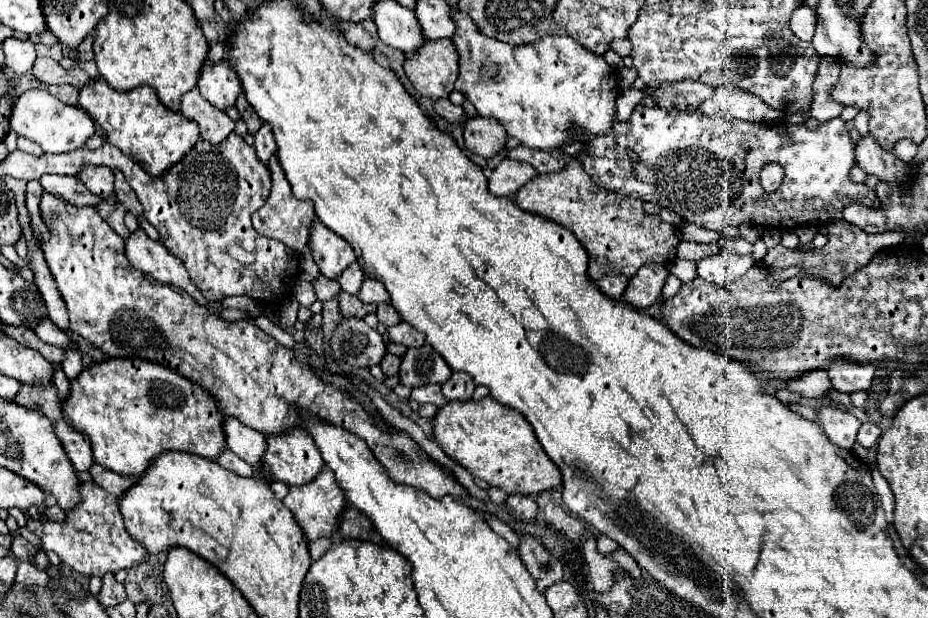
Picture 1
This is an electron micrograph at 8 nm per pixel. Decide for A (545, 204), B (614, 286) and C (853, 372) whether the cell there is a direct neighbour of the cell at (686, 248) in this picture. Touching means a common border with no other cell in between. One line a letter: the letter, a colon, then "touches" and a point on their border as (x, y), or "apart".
A: touches (677, 248)
B: apart
C: apart

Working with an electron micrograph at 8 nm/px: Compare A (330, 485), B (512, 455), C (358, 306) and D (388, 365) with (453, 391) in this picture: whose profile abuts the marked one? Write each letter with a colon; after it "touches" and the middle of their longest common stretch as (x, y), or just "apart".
A: apart
B: touches (459, 399)
C: apart
D: apart

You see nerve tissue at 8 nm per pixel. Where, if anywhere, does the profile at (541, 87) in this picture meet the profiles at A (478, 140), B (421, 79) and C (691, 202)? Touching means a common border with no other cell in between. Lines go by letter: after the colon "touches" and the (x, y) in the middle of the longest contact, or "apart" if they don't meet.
A: touches (497, 121)
B: touches (458, 62)
C: touches (601, 134)

